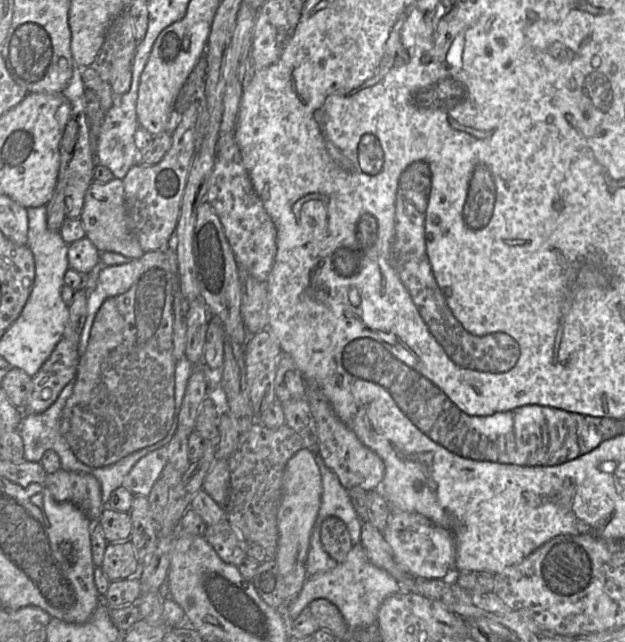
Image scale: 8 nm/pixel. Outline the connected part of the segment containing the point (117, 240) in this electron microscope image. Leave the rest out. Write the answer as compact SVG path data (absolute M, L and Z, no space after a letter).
M119 178L106 183L93 181L86 190L84 206L79 217L86 236L99 252L116 252L129 259L140 259L144 254L137 238L127 225L124 184Z

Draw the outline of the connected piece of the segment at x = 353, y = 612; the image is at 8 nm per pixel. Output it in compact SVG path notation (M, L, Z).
M358 543L335 568L306 579L300 593L287 608L287 621L296 619L313 600L326 599L339 609L346 623L368 625L377 622L381 605L392 596L393 591L401 591L399 583L388 572L373 565L361 543Z

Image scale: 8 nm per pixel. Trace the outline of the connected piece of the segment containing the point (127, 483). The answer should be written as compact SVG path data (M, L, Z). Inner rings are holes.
M167 446L148 453L131 468L125 476L122 486L135 496L147 498L167 463Z

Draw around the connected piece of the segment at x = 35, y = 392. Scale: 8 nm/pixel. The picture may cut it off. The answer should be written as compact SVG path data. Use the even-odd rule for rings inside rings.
M68 327L53 352L32 377L32 390L26 405L21 409L23 415L40 414L55 403L63 388L73 382L80 355L78 342L80 333Z

